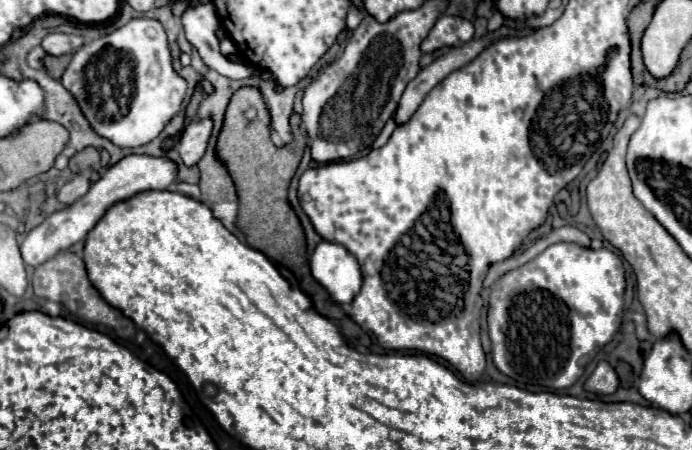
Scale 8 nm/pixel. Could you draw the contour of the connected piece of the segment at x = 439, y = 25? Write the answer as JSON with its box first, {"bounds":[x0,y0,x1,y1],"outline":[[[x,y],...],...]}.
{"bounds":[422,15,474,51],"outline":[[[442,15],[436,19],[428,37],[422,41],[424,51],[434,51],[438,47],[453,47],[474,37],[474,26],[462,17]]]}

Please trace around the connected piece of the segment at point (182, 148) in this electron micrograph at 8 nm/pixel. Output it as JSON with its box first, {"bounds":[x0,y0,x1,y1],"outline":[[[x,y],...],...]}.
{"bounds":[178,115,214,167],"outline":[[[196,115],[196,117],[192,117],[190,125],[184,129],[184,133],[178,141],[178,153],[188,167],[196,165],[202,159],[202,155],[206,153],[208,137],[212,135],[212,127],[214,127],[212,117],[200,119]]]}

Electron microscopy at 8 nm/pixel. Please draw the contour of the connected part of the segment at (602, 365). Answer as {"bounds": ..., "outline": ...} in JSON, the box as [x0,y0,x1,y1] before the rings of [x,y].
{"bounds":[584,361,620,395],"outline":[[[600,361],[594,373],[584,383],[584,389],[594,395],[612,395],[618,389],[618,385],[620,381],[618,381],[616,371],[606,361]]]}

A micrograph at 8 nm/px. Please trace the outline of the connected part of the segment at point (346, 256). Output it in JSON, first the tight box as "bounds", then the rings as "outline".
{"bounds":[310,241,360,303],"outline":[[[320,241],[310,259],[310,269],[314,279],[324,285],[336,303],[350,303],[360,291],[360,263],[344,249],[344,245]]]}

